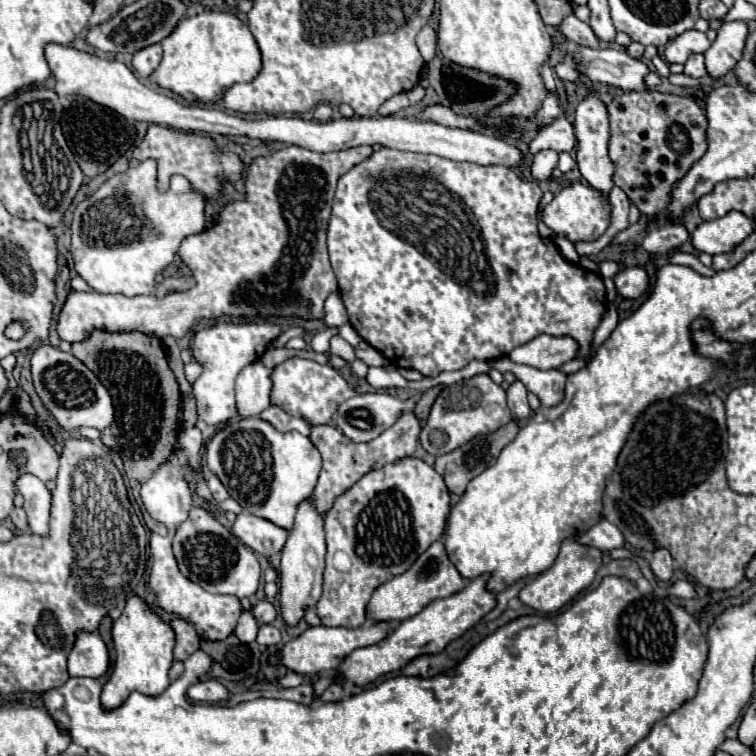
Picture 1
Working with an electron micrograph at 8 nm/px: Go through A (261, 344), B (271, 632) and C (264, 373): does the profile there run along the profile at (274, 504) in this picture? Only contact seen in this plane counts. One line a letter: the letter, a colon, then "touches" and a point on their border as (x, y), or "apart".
A: touches (229, 421)
B: apart
C: touches (249, 416)

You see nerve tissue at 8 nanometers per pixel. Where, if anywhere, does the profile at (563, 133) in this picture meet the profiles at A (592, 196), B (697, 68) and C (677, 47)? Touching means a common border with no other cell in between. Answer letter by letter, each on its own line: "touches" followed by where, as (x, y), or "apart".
A: apart
B: apart
C: apart

